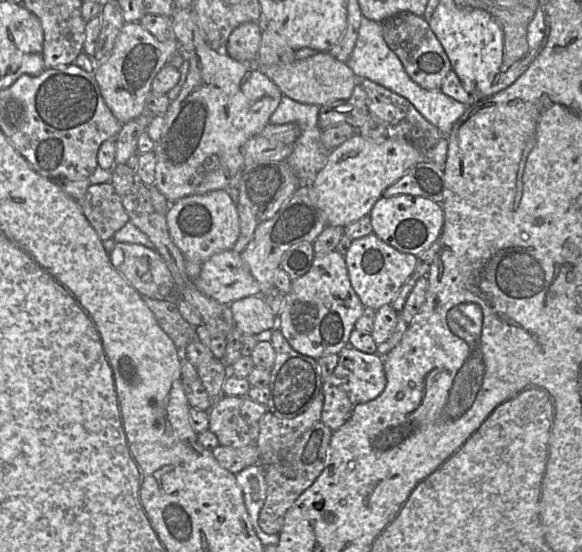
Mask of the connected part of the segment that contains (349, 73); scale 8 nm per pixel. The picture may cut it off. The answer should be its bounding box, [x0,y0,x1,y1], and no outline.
[251,52,359,106]

